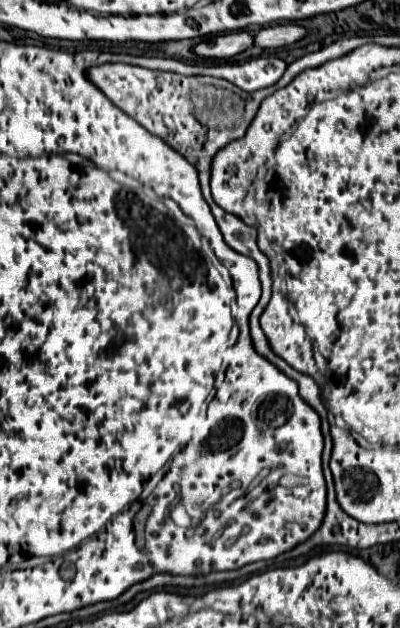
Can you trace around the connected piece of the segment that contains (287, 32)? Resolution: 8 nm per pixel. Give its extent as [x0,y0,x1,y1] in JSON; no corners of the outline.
[253,24,305,48]

